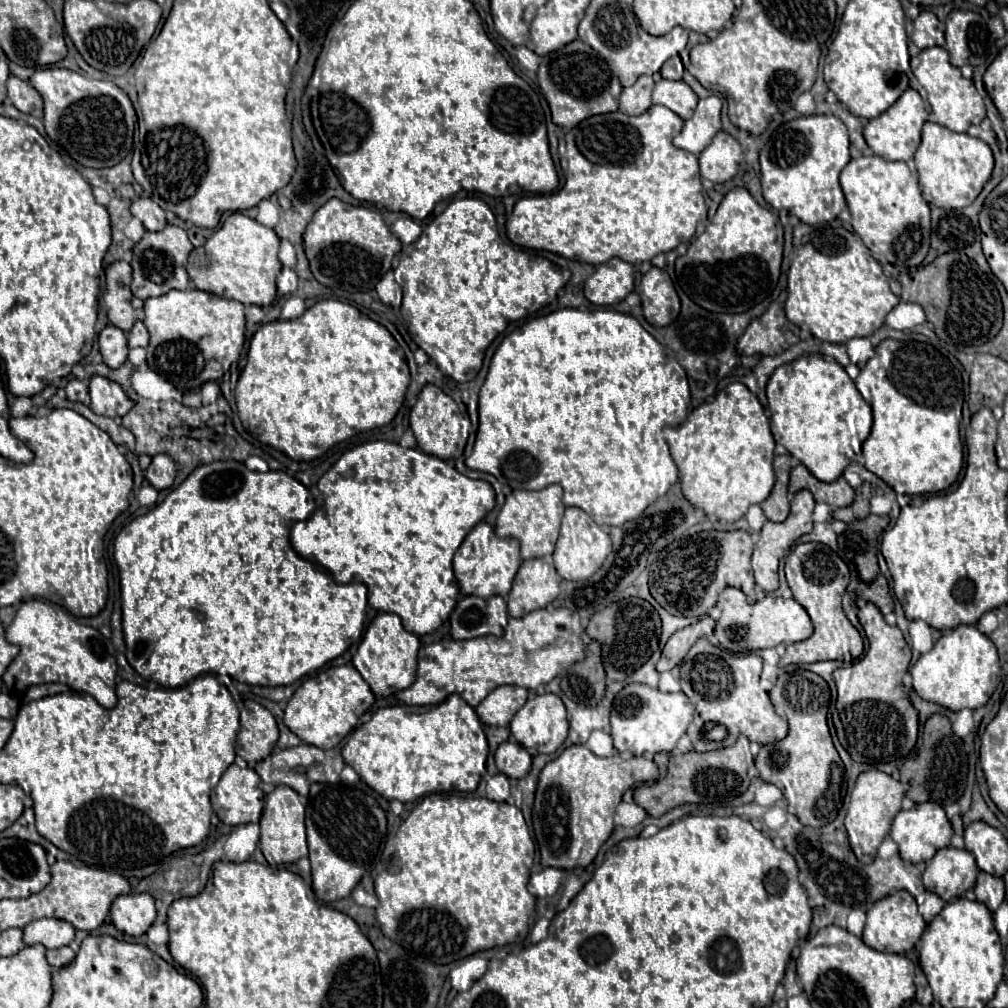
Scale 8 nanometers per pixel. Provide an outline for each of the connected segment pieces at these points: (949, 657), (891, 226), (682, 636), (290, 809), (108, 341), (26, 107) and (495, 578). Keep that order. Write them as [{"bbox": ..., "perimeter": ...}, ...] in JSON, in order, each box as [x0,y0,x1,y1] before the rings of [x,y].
[{"bbox":[910,624,1000,712],"perimeter":[[[960,624],[954,630],[942,634],[934,648],[918,658],[918,662],[910,668],[910,674],[914,680],[914,692],[920,698],[956,712],[962,708],[976,710],[984,706],[996,690],[1000,662],[996,646],[986,634],[982,634],[972,624]]]},{"bbox":[840,156,930,266],"perimeter":[[[874,156],[852,158],[840,172],[840,186],[844,190],[852,214],[852,228],[880,264],[920,266],[930,246],[930,208],[928,202],[924,202],[922,192],[918,188],[918,176],[908,170],[906,162],[888,162],[882,158],[880,160],[870,160],[870,158]]]},{"bbox":[656,624,704,672],"perimeter":[[[692,624],[692,626],[686,626],[682,630],[674,632],[662,650],[662,658],[656,664],[656,670],[666,672],[666,670],[672,670],[674,666],[678,666],[682,662],[682,658],[688,654],[688,650],[694,646],[694,642],[702,636],[704,636],[704,632],[702,632],[700,624]]]},{"bbox":[260,786,308,864],"perimeter":[[[276,786],[274,792],[266,796],[266,806],[260,818],[260,850],[264,854],[270,854],[278,864],[292,864],[308,856],[304,806],[300,804],[298,794],[288,786]]]},{"bbox":[98,324,128,368],"perimeter":[[[108,324],[98,336],[98,344],[100,344],[102,358],[110,368],[120,368],[126,362],[128,358],[126,332],[120,330],[118,326]]]},{"bbox":[6,76,42,116],"perimeter":[[[10,76],[6,82],[7,97],[12,104],[20,110],[20,112],[26,112],[26,114],[36,114],[40,116],[42,112],[42,97],[28,82],[16,78],[16,76]]]},{"bbox":[454,522,522,598],"perimeter":[[[478,522],[468,532],[468,536],[464,538],[464,542],[454,554],[454,576],[458,580],[460,594],[464,596],[468,594],[480,598],[488,598],[494,594],[508,596],[520,564],[522,564],[520,544],[514,538],[498,538],[486,522]]]}]

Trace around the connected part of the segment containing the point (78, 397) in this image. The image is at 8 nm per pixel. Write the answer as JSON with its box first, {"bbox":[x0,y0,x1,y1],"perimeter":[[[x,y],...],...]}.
{"bbox":[66,378,90,404],"perimeter":[[[72,378],[68,384],[66,384],[66,396],[74,402],[82,402],[82,404],[90,404],[90,396],[88,396],[88,384],[82,382],[82,380],[76,380]]]}

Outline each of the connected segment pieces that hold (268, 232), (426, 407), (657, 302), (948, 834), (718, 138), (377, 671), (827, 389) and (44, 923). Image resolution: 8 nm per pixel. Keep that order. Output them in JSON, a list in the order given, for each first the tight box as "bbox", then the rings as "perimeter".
[{"bbox":[186,212,282,308],"perimeter":[[[234,212],[224,220],[222,228],[206,240],[204,246],[190,252],[186,270],[198,290],[212,292],[228,300],[238,300],[244,306],[256,304],[268,308],[276,298],[276,276],[282,270],[278,250],[280,238],[272,228]]]},{"bbox":[410,384,471,460],"perimeter":[[[428,384],[422,388],[416,406],[410,412],[410,428],[416,436],[418,448],[426,454],[432,454],[442,460],[454,460],[463,456],[471,430],[471,421],[466,408],[457,404],[448,394],[444,394],[438,386]]]},{"bbox":[638,266,681,326],"perimeter":[[[652,266],[642,276],[638,293],[644,317],[652,326],[668,326],[681,309],[680,299],[668,272]]]},{"bbox":[890,802,952,864],"perimeter":[[[924,802],[924,804],[916,804],[912,810],[900,810],[892,822],[892,830],[890,836],[894,838],[894,842],[900,848],[900,856],[906,862],[918,864],[924,860],[930,860],[940,848],[950,846],[950,838],[952,838],[952,826],[950,820],[946,818],[946,812],[942,806],[934,804],[934,802]]]},{"bbox":[700,132,744,182],"perimeter":[[[718,132],[700,154],[700,174],[712,182],[726,182],[736,176],[742,160],[744,154],[740,144],[728,132]]]},{"bbox":[352,612,420,696],"perimeter":[[[382,612],[368,626],[352,664],[362,674],[362,678],[370,684],[376,696],[392,696],[394,692],[404,690],[414,682],[416,666],[418,666],[418,648],[420,648],[418,636],[406,632],[402,620],[396,614]]]},{"bbox":[766,354,872,482],"perimeter":[[[806,354],[776,368],[768,380],[766,396],[768,396],[768,410],[772,412],[770,428],[772,428],[774,440],[782,444],[822,482],[834,482],[836,478],[842,476],[844,468],[857,457],[854,455],[855,452],[851,446],[854,442],[851,439],[858,439],[862,444],[862,440],[868,436],[872,428],[872,410],[868,402],[862,398],[862,394],[858,392],[858,388],[854,386],[852,378],[838,362],[828,362],[820,354]]]},{"bbox":[24,918,76,948],"perimeter":[[[40,918],[24,928],[24,944],[42,944],[46,948],[62,948],[74,940],[76,928],[60,918]]]}]

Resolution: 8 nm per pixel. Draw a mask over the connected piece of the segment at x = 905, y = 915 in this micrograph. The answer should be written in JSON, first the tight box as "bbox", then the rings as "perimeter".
{"bbox":[862,890,926,954],"perimeter":[[[898,890],[898,892],[890,894],[890,896],[874,902],[874,906],[868,910],[862,940],[866,942],[866,946],[870,946],[874,950],[880,950],[880,952],[906,954],[920,940],[924,928],[926,928],[926,922],[918,914],[918,906],[916,906],[914,896],[910,892],[906,892],[906,890]]]}

